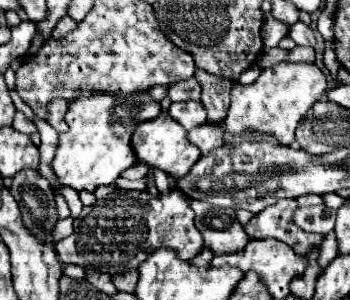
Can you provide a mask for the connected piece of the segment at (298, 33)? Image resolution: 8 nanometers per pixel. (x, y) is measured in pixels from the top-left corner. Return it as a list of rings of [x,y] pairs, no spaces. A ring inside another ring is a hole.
[[[296,22],[290,26],[288,36],[298,44],[298,46],[314,46],[316,38],[314,38],[314,30],[310,26],[306,26],[304,22]]]

